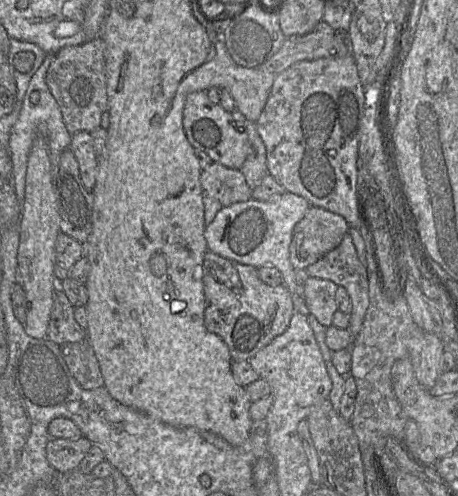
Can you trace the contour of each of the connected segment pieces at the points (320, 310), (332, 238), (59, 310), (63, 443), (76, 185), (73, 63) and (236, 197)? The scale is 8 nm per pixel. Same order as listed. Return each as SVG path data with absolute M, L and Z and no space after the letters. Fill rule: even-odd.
M310 276L303 285L303 298L310 315L325 327L332 325L333 315L338 310L337 288L330 280Z
M311 205L293 230L289 249L294 269L306 269L335 249L349 228L341 215Z
M56 282L47 330L49 340L61 345L87 339L86 329L83 329L75 320L74 308L61 287L61 282Z
M84 436L77 439L50 438L46 457L57 472L64 473L76 469L92 445Z
M70 147L60 156L55 191L60 231L85 243L92 230L93 193L85 188L80 177L79 163Z
M103 39L60 49L46 73L47 86L57 101L68 132L91 132L101 124L103 112L108 110Z
M212 162L201 171L200 182L204 194L217 199L223 206L252 198L252 189L240 169Z

